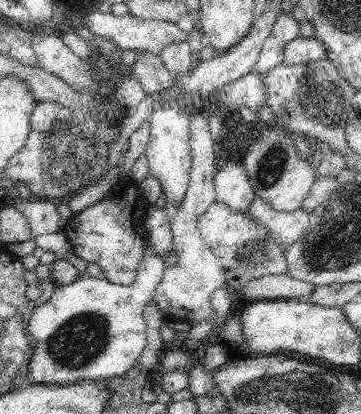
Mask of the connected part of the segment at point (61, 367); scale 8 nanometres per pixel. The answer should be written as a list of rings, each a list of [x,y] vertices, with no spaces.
[[[148,243],[135,281],[131,285],[113,287],[107,279],[91,277],[86,270],[87,263],[73,251],[65,257],[65,261],[69,261],[79,270],[79,277],[69,285],[56,285],[49,301],[37,306],[31,312],[26,328],[31,339],[34,340],[34,350],[30,356],[29,369],[26,369],[26,383],[73,385],[73,382],[85,381],[85,379],[87,381],[119,379],[133,365],[137,365],[145,349],[147,324],[144,318],[144,307],[153,300],[154,289],[162,280],[167,265]]]

